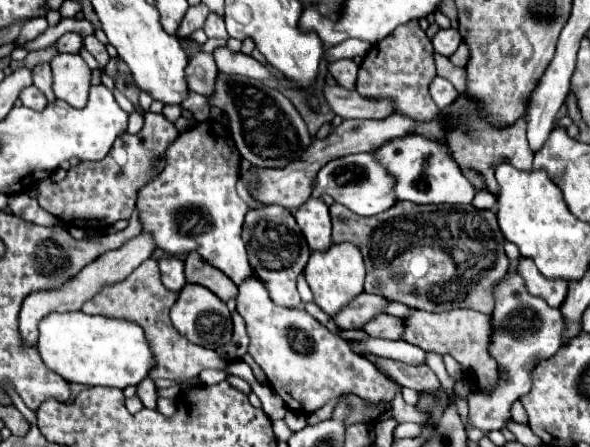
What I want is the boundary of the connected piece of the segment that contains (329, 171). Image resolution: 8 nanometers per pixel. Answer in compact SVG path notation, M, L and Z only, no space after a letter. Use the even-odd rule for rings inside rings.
M349 154L339 160L327 162L323 170L319 170L313 196L329 194L335 202L347 206L351 212L359 216L375 216L397 204L393 186L395 178L377 162L373 154Z

